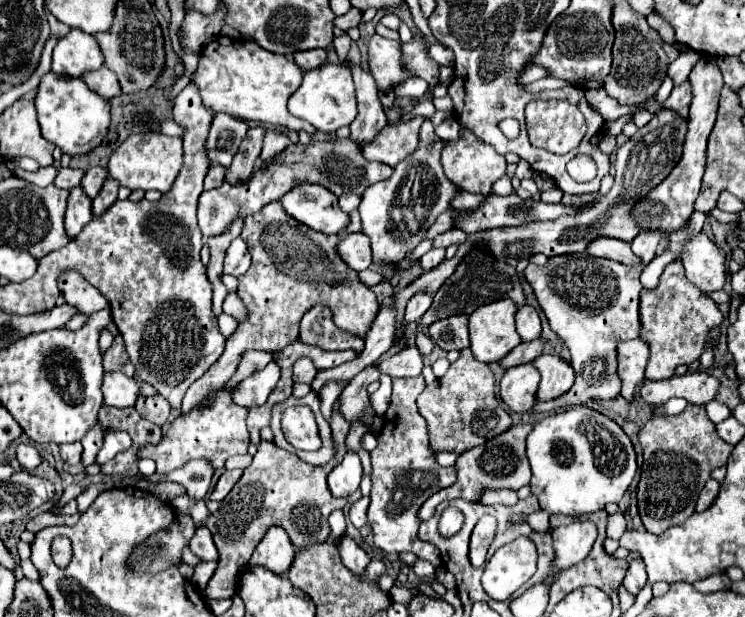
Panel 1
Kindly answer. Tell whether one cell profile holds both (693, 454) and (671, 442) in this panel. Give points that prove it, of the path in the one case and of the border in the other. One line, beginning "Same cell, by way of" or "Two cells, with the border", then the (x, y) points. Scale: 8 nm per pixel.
Same cell, by way of (683, 445)

